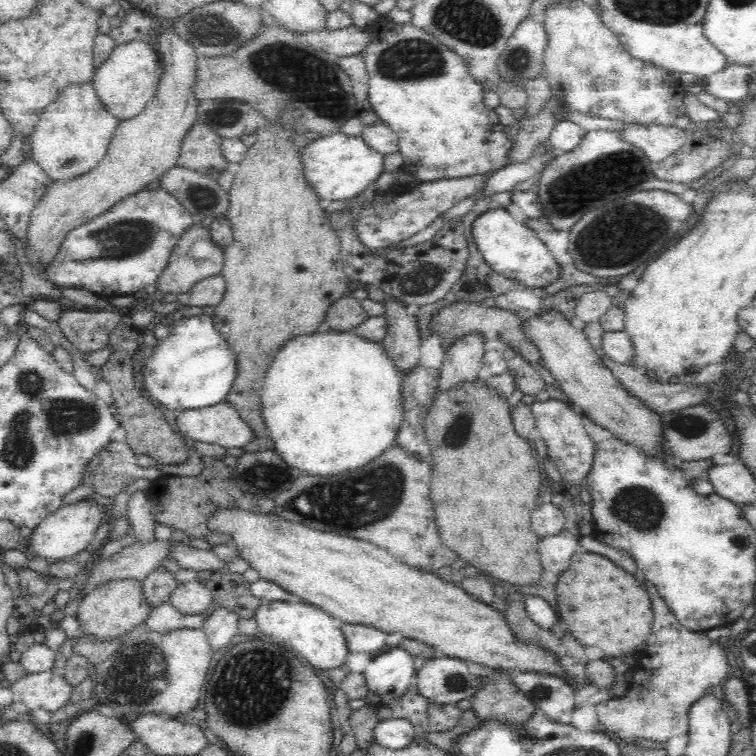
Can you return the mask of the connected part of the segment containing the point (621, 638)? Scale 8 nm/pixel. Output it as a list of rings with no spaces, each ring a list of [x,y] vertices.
[[[587,550],[575,552],[570,570],[560,576],[555,586],[560,604],[558,614],[566,620],[582,646],[598,646],[608,656],[625,657],[637,653],[636,646],[649,637],[654,612],[648,592],[632,574],[612,560]]]

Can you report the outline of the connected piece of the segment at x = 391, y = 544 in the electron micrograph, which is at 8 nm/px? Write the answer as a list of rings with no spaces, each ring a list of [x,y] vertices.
[[[392,444],[368,466],[338,476],[312,476],[306,471],[301,471],[300,478],[295,480],[288,490],[283,490],[273,498],[275,505],[270,513],[286,522],[295,522],[314,530],[350,535],[371,542],[386,549],[398,562],[422,572],[436,574],[442,566],[450,566],[454,561],[458,561],[458,556],[448,546],[444,546],[439,535],[432,506],[434,503],[430,500],[430,466],[430,462],[418,456],[410,456],[408,450]]]

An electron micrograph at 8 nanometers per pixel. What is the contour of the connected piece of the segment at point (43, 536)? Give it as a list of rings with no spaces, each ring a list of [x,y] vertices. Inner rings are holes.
[[[85,498],[74,504],[64,504],[33,528],[33,532],[23,543],[23,549],[30,550],[34,556],[42,556],[48,562],[75,556],[86,549],[94,538],[98,526],[106,522],[104,516],[106,516],[106,506],[86,501]]]

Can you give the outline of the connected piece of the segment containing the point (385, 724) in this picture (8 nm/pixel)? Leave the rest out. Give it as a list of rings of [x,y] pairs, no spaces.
[[[405,718],[381,720],[374,727],[374,743],[392,750],[408,746],[416,738],[417,730]]]

